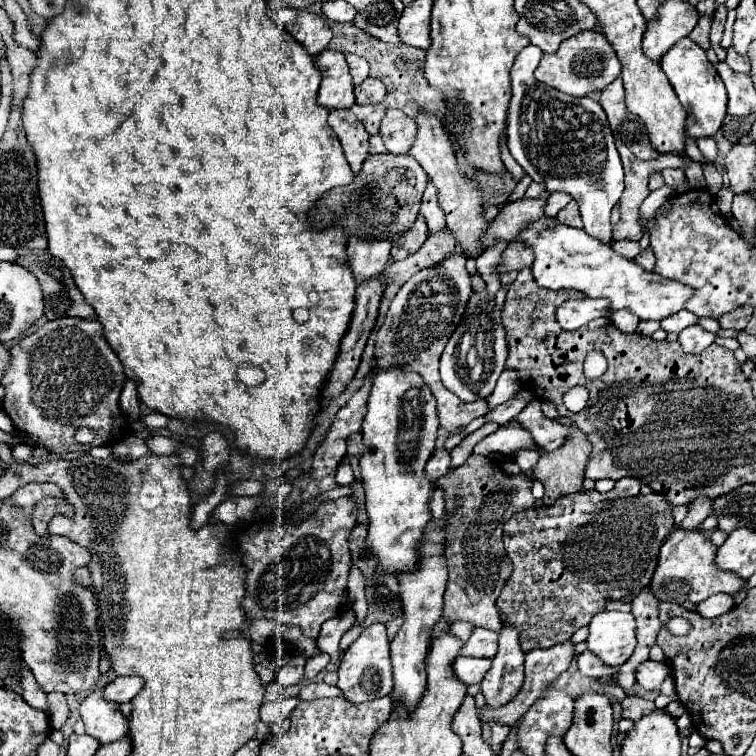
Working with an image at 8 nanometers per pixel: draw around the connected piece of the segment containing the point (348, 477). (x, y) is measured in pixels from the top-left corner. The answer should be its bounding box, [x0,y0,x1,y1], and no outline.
[335,462,354,486]

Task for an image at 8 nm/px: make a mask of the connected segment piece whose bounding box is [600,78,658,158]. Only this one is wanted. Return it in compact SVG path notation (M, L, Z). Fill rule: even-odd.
M616 78L612 84L608 84L602 90L600 106L604 108L610 128L616 136L616 140L622 140L638 158L654 158L658 152L654 152L650 138L646 136L646 128L638 116L634 116L624 102L624 86L622 78Z

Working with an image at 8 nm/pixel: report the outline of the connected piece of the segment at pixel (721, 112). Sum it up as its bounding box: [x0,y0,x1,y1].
[660,38,728,138]

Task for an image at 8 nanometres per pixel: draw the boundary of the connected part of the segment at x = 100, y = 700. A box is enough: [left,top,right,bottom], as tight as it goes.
[80,688,128,744]

